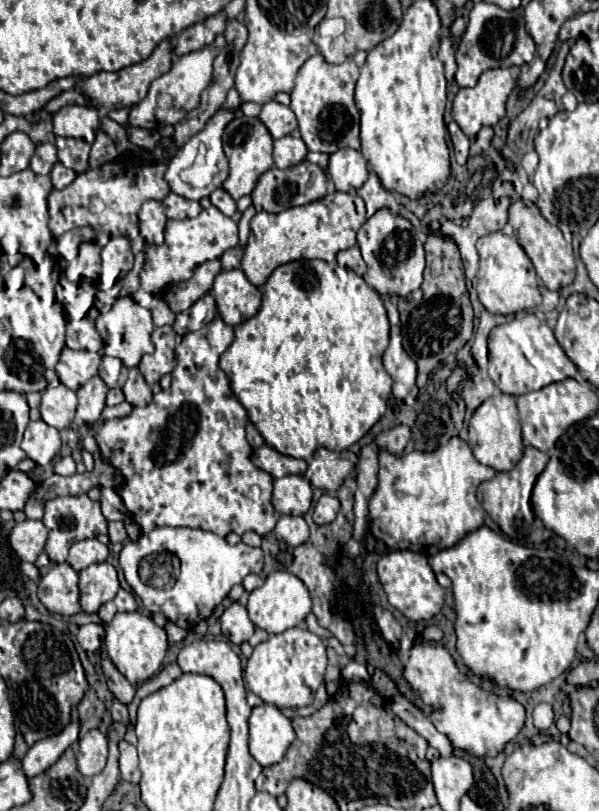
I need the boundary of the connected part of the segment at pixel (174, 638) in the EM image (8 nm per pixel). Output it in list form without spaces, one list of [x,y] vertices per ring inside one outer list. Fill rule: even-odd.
[[[168,622],[164,628],[166,628],[166,634],[168,634],[168,640],[170,640],[170,642],[180,642],[180,640],[188,634],[184,628],[176,626],[174,622]]]

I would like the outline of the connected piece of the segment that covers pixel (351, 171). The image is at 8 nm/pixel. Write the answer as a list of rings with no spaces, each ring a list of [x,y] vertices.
[[[340,148],[330,156],[328,176],[338,192],[354,194],[368,180],[366,158],[354,148]]]

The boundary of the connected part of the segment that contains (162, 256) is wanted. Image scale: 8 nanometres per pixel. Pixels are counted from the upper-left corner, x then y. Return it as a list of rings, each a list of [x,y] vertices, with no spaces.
[[[214,206],[202,210],[196,218],[168,220],[164,244],[144,246],[144,266],[140,270],[140,284],[144,292],[152,296],[160,296],[168,286],[188,280],[192,276],[192,270],[196,270],[196,266],[220,258],[228,248],[234,246],[238,246],[238,226],[234,224],[232,218],[224,216]]]

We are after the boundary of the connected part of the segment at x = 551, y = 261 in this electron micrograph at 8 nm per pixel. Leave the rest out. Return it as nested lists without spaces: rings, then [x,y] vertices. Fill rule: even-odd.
[[[516,200],[510,206],[510,220],[508,222],[514,228],[514,236],[518,238],[520,246],[524,248],[524,252],[532,260],[532,264],[536,268],[536,274],[542,278],[542,282],[548,290],[556,292],[556,290],[560,290],[560,288],[574,282],[576,262],[574,262],[572,244],[568,244],[564,240],[558,226],[552,226],[550,222],[544,220],[544,216],[540,214],[540,210],[534,204],[526,204],[524,200]]]

